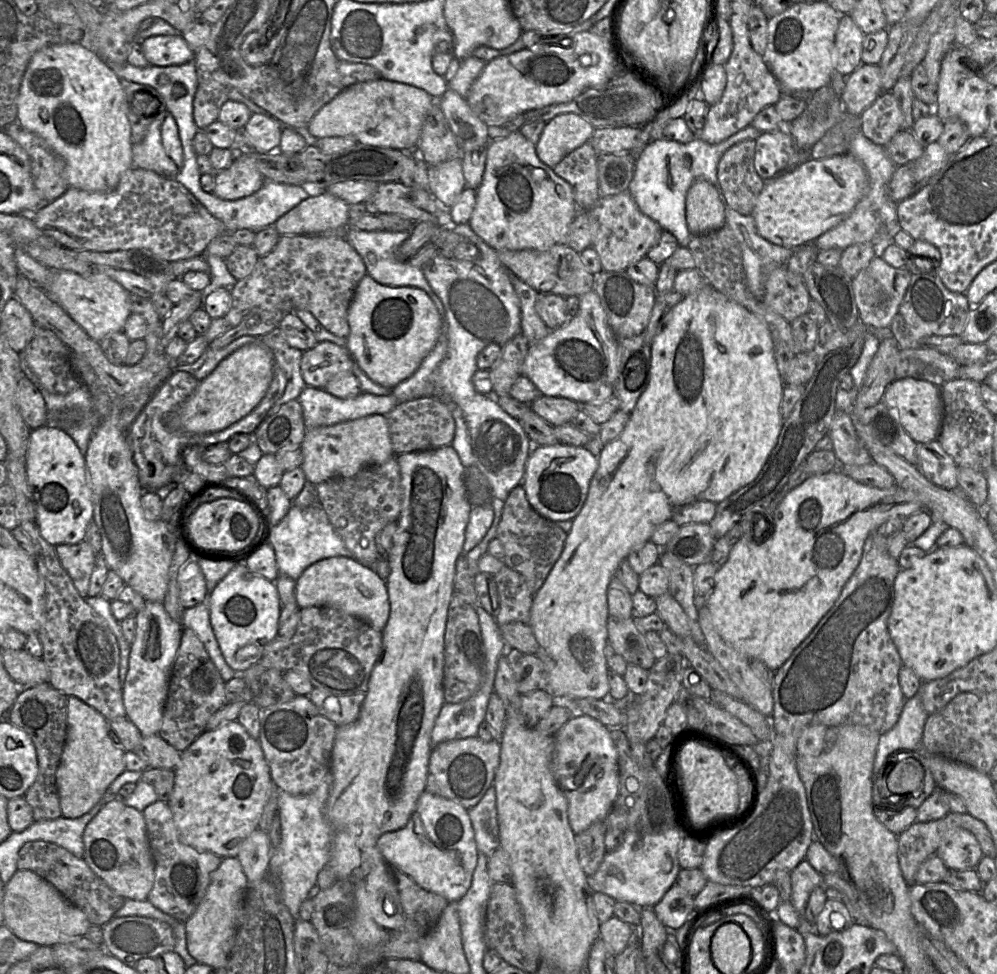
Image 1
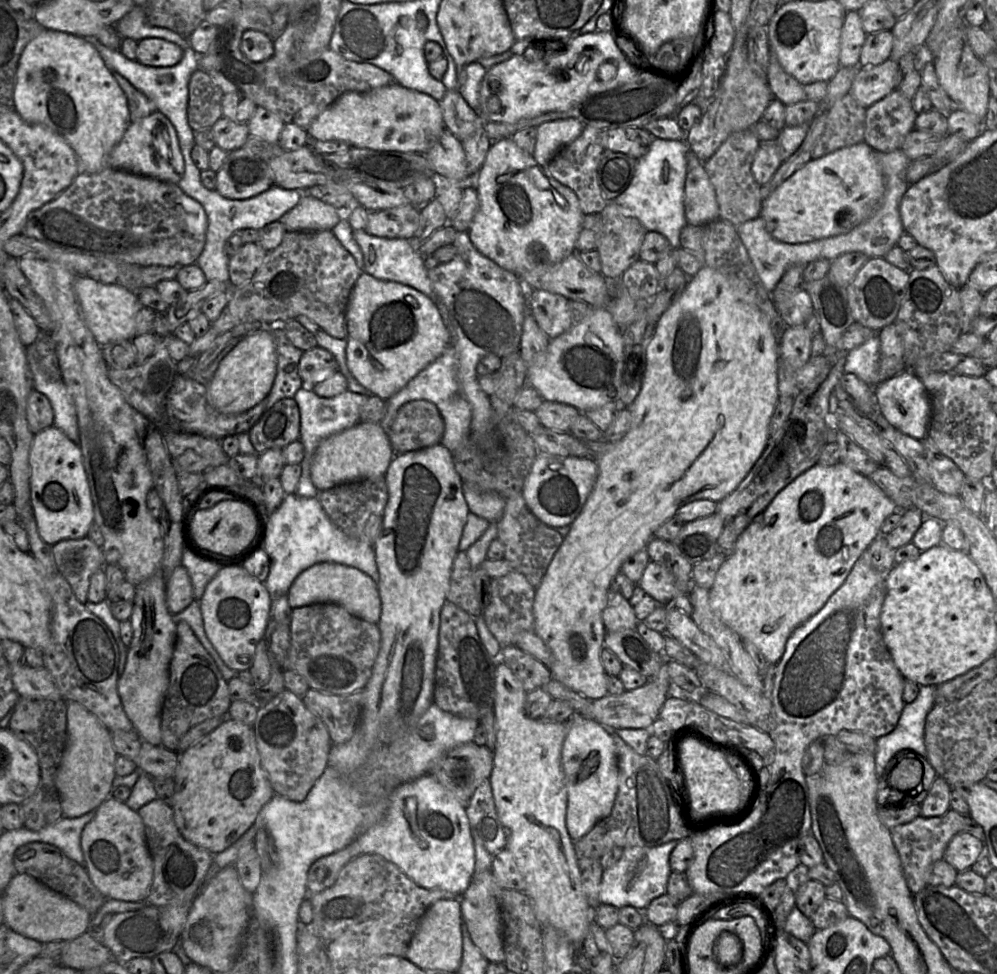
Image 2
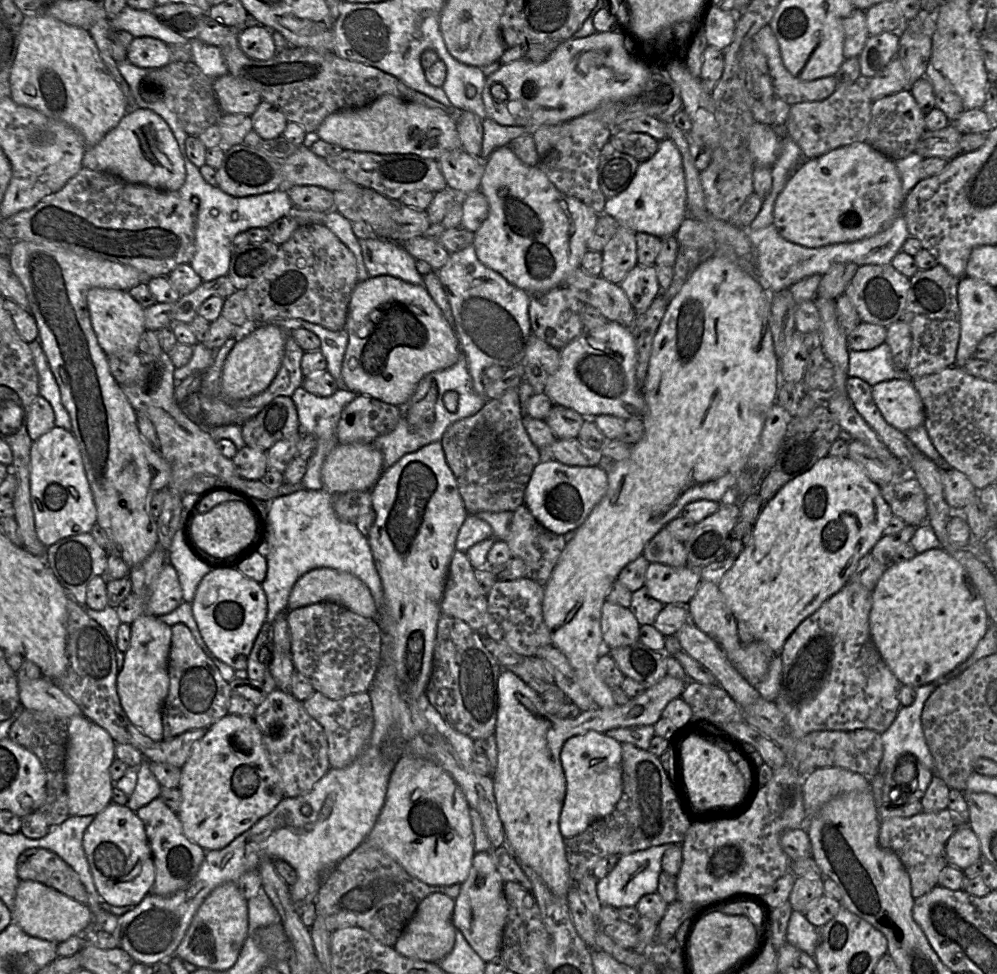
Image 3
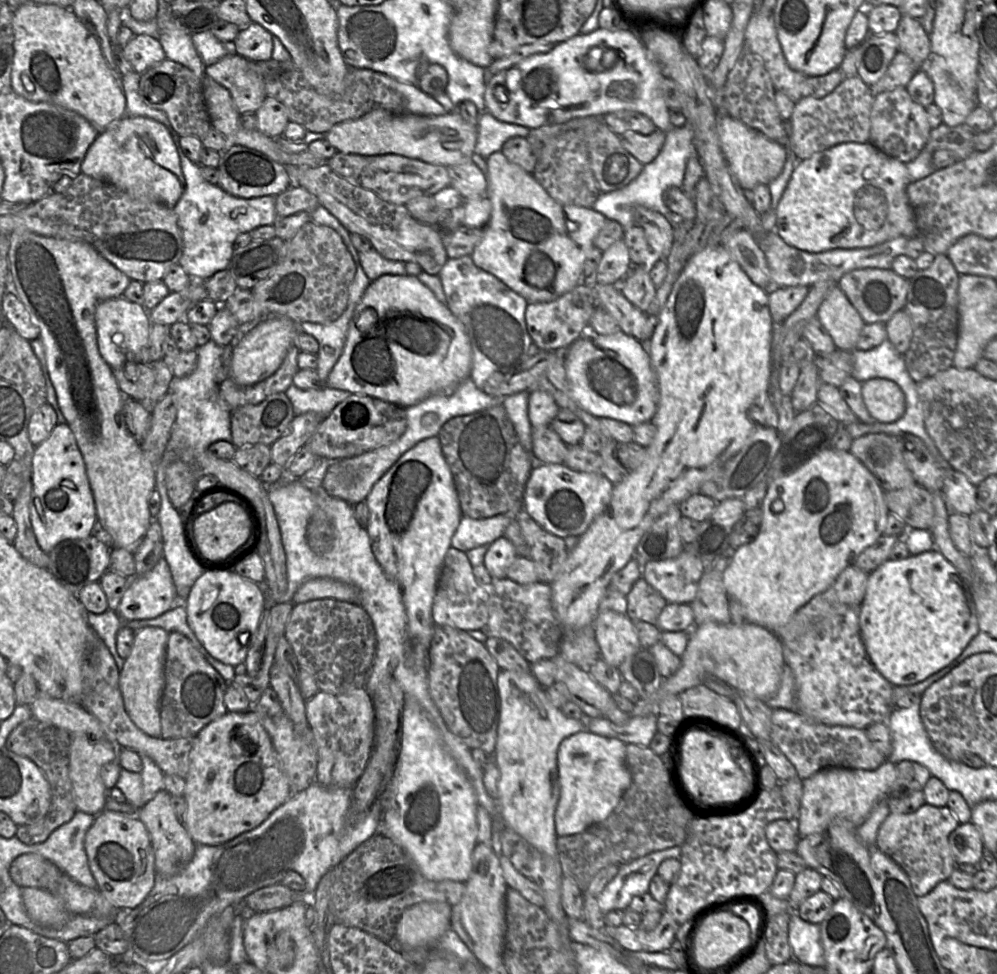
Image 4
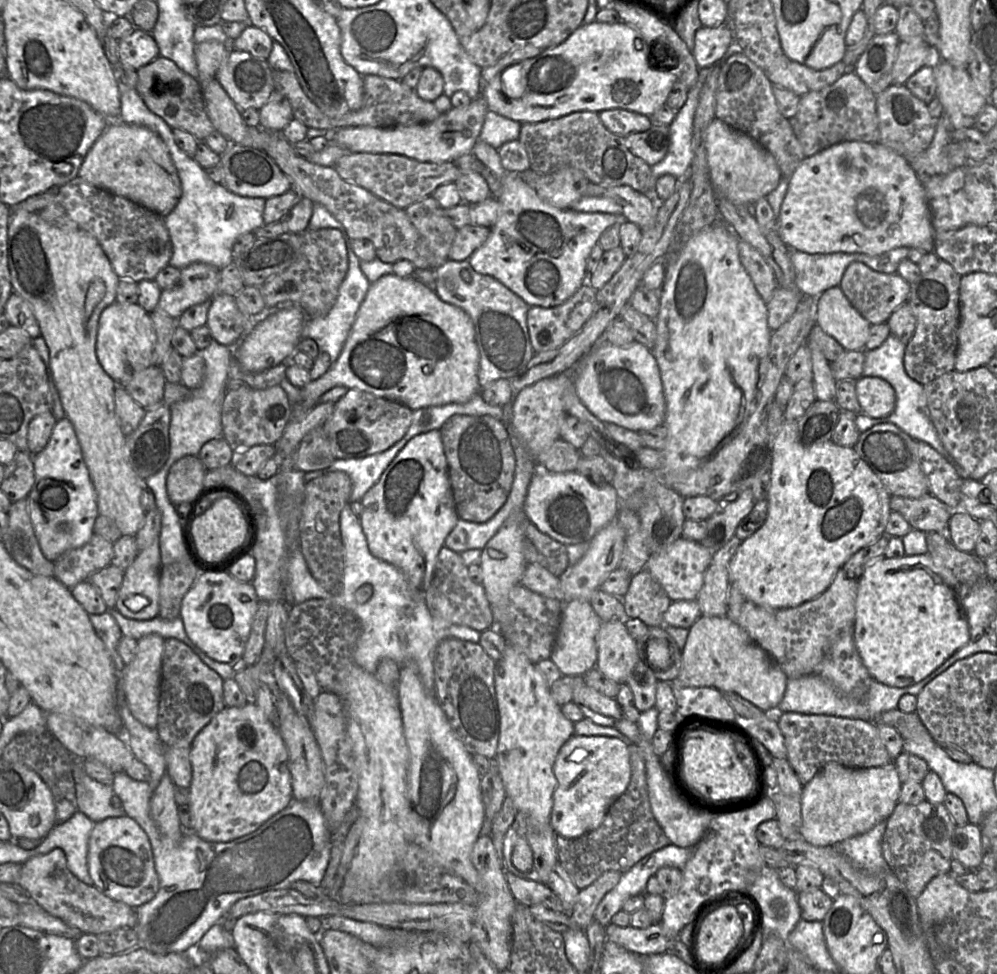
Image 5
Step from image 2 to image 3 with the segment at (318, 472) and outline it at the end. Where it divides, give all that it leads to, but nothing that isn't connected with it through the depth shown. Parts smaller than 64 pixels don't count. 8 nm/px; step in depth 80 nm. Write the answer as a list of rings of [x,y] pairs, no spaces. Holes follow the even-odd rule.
[[[372,443],[337,444],[327,455],[322,466],[322,490],[330,494],[371,490],[383,471],[383,454]]]

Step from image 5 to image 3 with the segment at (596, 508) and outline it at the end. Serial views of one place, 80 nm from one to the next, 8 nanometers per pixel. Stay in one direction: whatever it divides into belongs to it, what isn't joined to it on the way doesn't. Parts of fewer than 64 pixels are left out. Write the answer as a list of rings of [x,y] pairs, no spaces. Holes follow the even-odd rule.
[[[542,459],[533,469],[524,494],[524,504],[546,529],[558,535],[575,531],[608,489],[607,474],[597,466],[568,466],[555,459]]]

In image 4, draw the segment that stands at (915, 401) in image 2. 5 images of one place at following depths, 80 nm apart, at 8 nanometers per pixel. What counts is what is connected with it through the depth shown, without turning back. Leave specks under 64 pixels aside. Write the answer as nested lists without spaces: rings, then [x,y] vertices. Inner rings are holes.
[[[872,378],[862,382],[862,398],[870,415],[879,422],[895,422],[905,413],[905,394],[892,380]]]

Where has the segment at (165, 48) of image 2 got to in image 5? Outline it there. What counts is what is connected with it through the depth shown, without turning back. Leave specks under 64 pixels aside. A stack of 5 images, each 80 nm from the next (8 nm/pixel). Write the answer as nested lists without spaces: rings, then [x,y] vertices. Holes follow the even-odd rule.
[[[135,28],[130,35],[118,40],[118,55],[121,62],[137,70],[159,57],[159,47],[151,32]]]

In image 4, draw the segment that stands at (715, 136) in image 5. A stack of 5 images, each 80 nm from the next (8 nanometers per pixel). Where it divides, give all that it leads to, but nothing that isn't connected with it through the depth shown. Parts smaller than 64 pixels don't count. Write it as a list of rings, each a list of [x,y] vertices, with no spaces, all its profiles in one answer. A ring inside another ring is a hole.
[[[719,113],[717,114],[717,131],[728,164],[739,184],[747,193],[760,184],[769,185],[783,171],[790,152],[760,131],[729,115],[720,115]]]

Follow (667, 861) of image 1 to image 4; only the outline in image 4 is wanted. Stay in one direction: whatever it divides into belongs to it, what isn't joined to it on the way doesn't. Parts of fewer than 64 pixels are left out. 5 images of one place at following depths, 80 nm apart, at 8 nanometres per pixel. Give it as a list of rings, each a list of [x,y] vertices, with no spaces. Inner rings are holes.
[[[674,846],[620,865],[617,875],[597,897],[603,915],[611,910],[627,910],[634,896],[648,892],[651,879],[665,859],[680,859],[681,849],[681,846]]]

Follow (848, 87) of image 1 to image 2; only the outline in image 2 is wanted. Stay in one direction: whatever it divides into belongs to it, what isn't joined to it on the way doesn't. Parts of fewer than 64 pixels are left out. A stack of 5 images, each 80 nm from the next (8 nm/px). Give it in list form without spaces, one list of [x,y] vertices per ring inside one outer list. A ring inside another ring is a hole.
[[[889,58],[877,66],[858,66],[849,93],[867,109],[898,89],[899,83],[899,63]]]

